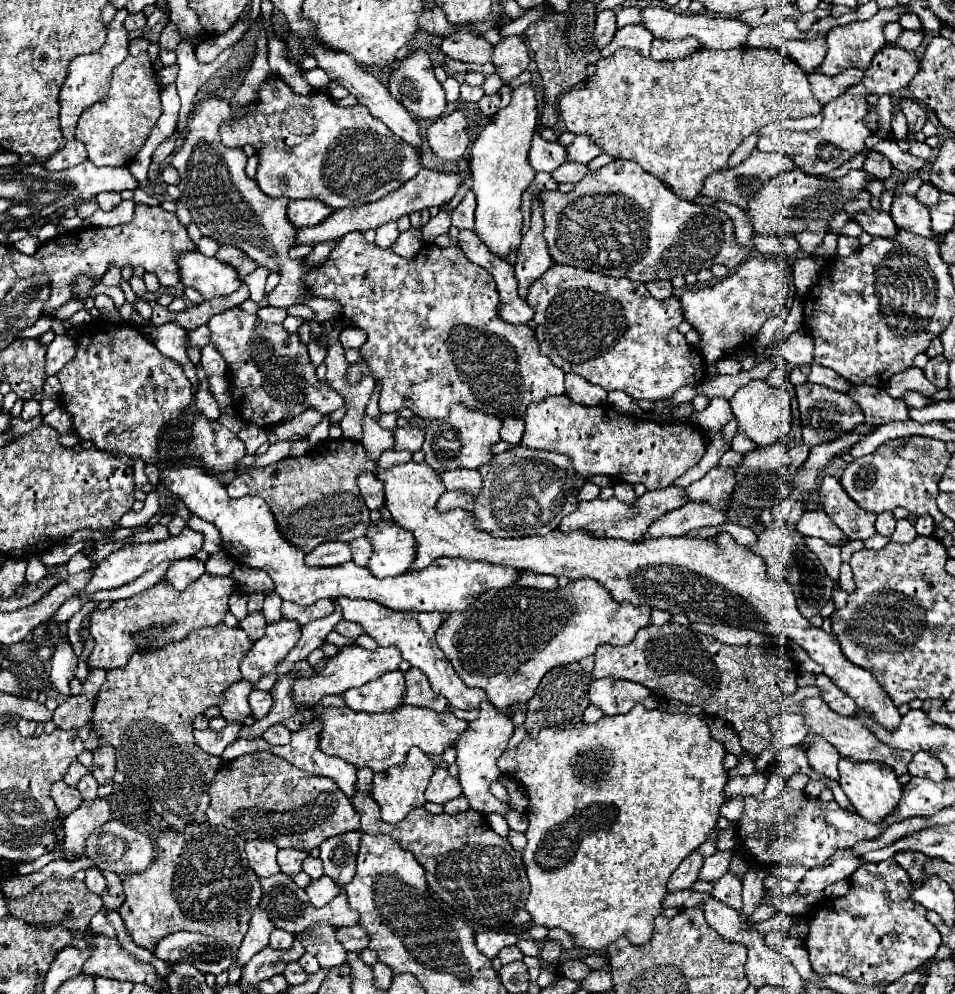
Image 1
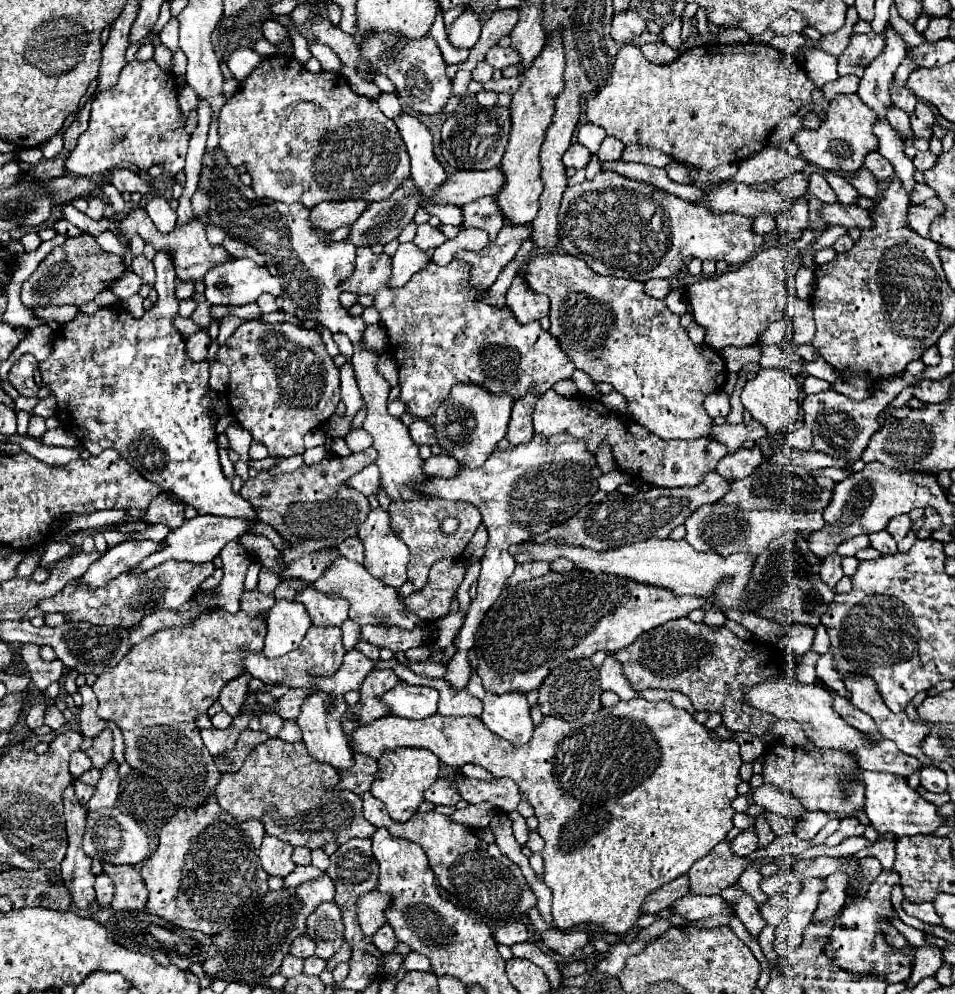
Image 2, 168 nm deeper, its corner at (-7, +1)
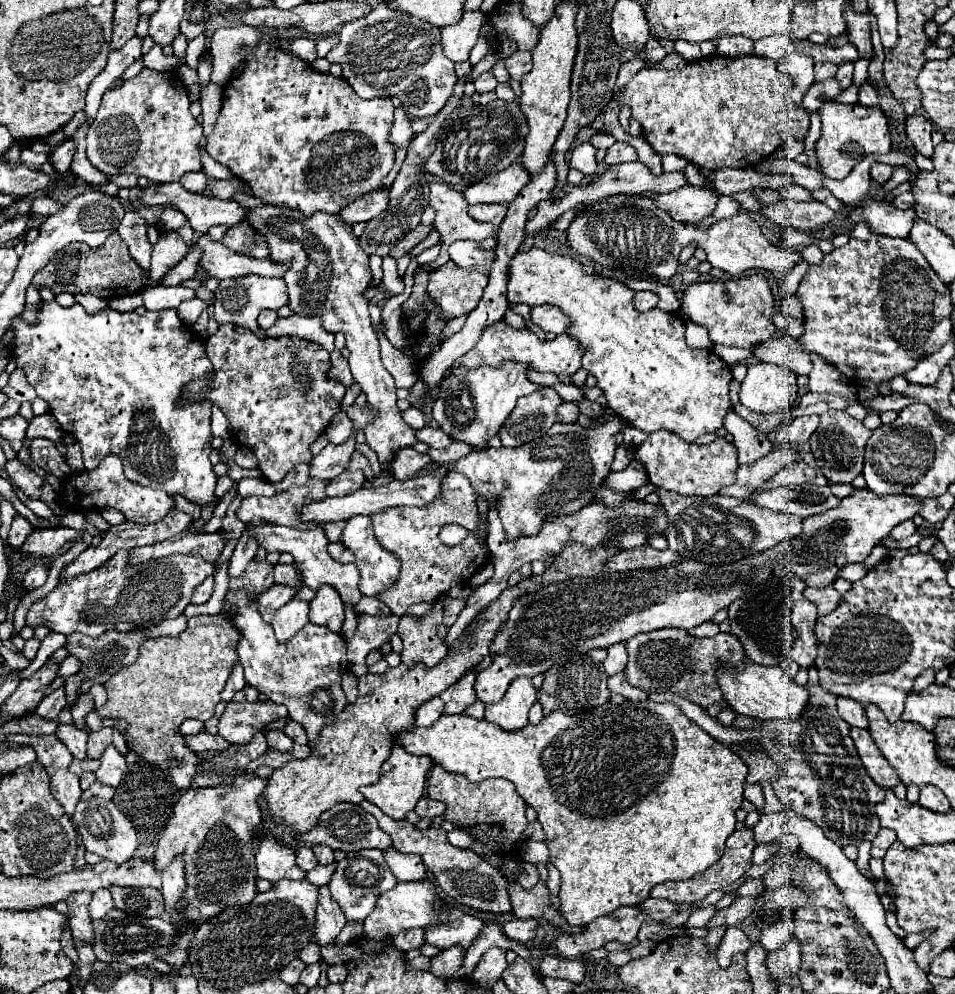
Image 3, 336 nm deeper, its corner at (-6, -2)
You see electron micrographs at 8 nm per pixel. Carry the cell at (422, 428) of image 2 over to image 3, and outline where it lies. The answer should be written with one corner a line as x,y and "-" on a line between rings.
429,426
417,430
417,440
425,442
431,448
447,448
453,442
453,438
449,434
443,434
443,430
429,428

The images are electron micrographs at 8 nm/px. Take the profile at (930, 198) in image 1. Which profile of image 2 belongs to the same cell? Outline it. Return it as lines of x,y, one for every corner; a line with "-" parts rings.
918,185
914,191
912,191
912,197
914,199
910,199
910,203
924,203
924,201
928,201
928,199
932,199
932,197
936,197
936,191
932,191
932,187
928,187
928,185

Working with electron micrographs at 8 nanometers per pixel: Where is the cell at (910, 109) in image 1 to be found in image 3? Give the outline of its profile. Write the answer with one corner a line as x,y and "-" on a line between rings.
909,116
905,126
907,126
905,130
909,140
915,144
915,150
923,156
931,156
933,154
933,144
931,144
933,124
923,116

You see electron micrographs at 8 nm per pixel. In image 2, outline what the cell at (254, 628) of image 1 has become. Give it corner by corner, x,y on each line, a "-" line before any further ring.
246,591
240,599
240,607
244,609
246,615
252,615
252,617
266,617
268,611
272,609
272,603
274,603
274,595
262,595
258,591

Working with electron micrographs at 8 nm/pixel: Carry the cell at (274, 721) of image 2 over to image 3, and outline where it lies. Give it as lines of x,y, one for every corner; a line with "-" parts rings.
271,730
267,732
267,742
269,742
269,748
277,750
277,752
291,752
291,738
287,738
281,730

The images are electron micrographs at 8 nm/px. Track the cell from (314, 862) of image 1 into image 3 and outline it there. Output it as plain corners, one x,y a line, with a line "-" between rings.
315,846
315,848
313,848
313,852
315,852
315,856
317,856
319,864
323,864
323,866
327,866
327,864
333,864
333,862
335,862
335,854
333,854
333,850
331,850
329,846

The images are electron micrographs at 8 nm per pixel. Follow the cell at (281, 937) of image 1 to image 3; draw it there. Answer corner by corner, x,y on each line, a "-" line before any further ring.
309,942
303,950
301,950
301,956
299,956
305,964
315,964
315,962
321,962
321,954
319,954
319,946

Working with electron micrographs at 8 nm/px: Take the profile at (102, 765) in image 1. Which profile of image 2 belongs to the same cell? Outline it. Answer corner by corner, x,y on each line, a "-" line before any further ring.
102,731
96,739
94,745
86,751
86,755
92,759
94,767
102,771
102,767
108,765
108,761
112,761
112,731

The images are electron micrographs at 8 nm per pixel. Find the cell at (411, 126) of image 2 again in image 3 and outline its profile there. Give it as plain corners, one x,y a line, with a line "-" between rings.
433,182
429,204
435,208
435,228
441,236
441,244
451,244
455,240
477,240
497,238
499,230
491,222
475,222
467,214
467,200
461,192
445,182

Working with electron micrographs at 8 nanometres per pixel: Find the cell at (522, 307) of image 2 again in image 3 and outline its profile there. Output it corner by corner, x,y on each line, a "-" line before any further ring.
549,304
531,308
531,318
533,318
533,322
539,324
545,332
553,332
555,336
565,334
565,332
567,332
567,326
569,326
569,320
565,318
565,314
563,314
559,308
549,306

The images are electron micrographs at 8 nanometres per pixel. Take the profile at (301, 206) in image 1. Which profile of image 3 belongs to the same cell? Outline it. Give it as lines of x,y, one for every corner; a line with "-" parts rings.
387,188
375,190
371,194
365,194
363,198
357,198
355,202
351,202
349,206
345,206
341,210
341,218
349,224
357,224
357,222
367,222
375,216
379,216
389,202
389,194

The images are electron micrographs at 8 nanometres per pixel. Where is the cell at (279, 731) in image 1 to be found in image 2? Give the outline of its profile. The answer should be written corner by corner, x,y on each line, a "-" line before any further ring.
284,721
278,737
284,741
302,741
302,733
300,733
298,723
296,721

